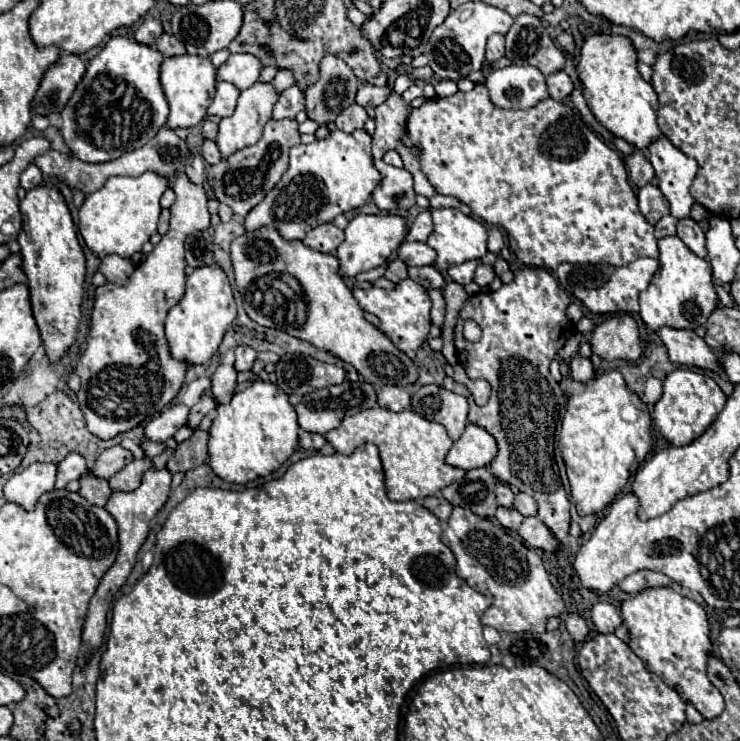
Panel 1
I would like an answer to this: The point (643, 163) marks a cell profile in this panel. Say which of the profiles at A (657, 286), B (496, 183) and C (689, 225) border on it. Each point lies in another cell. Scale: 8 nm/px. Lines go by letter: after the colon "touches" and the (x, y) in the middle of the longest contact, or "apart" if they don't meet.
A: apart
B: touches (627, 174)
C: apart

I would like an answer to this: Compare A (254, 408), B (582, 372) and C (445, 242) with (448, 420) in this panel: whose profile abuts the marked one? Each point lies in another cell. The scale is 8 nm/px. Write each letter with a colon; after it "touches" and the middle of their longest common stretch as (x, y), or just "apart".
A: apart
B: apart
C: apart

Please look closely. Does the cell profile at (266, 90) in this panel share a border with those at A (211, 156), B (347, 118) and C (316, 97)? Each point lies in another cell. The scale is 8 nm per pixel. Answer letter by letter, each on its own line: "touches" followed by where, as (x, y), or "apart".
A: touches (218, 148)
B: apart
C: apart

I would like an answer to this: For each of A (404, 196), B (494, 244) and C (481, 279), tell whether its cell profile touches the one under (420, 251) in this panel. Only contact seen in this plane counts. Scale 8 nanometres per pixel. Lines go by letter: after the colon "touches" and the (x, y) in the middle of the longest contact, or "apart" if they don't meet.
A: apart
B: apart
C: apart

